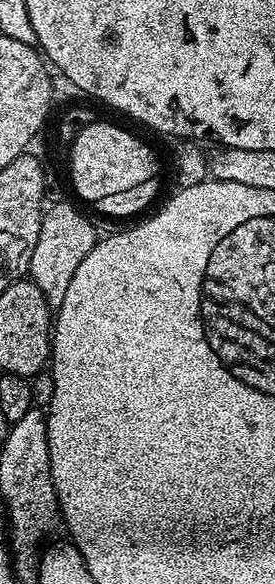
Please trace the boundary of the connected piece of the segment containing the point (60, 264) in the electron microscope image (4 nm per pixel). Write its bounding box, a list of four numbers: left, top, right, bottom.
[27,205,98,310]

